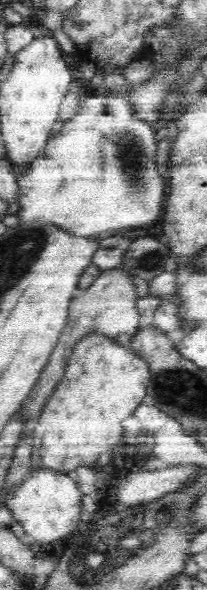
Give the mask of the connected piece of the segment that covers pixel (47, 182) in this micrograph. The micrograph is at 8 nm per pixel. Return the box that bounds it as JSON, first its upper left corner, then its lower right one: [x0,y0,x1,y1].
[16,92,165,237]

